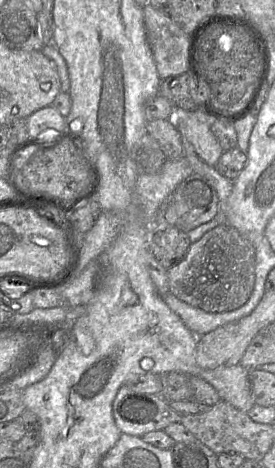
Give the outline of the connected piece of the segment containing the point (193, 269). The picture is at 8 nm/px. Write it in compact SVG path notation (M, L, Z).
M222 223L191 243L181 262L167 270L168 288L179 300L206 312L228 312L243 306L255 285L255 248L230 224Z

